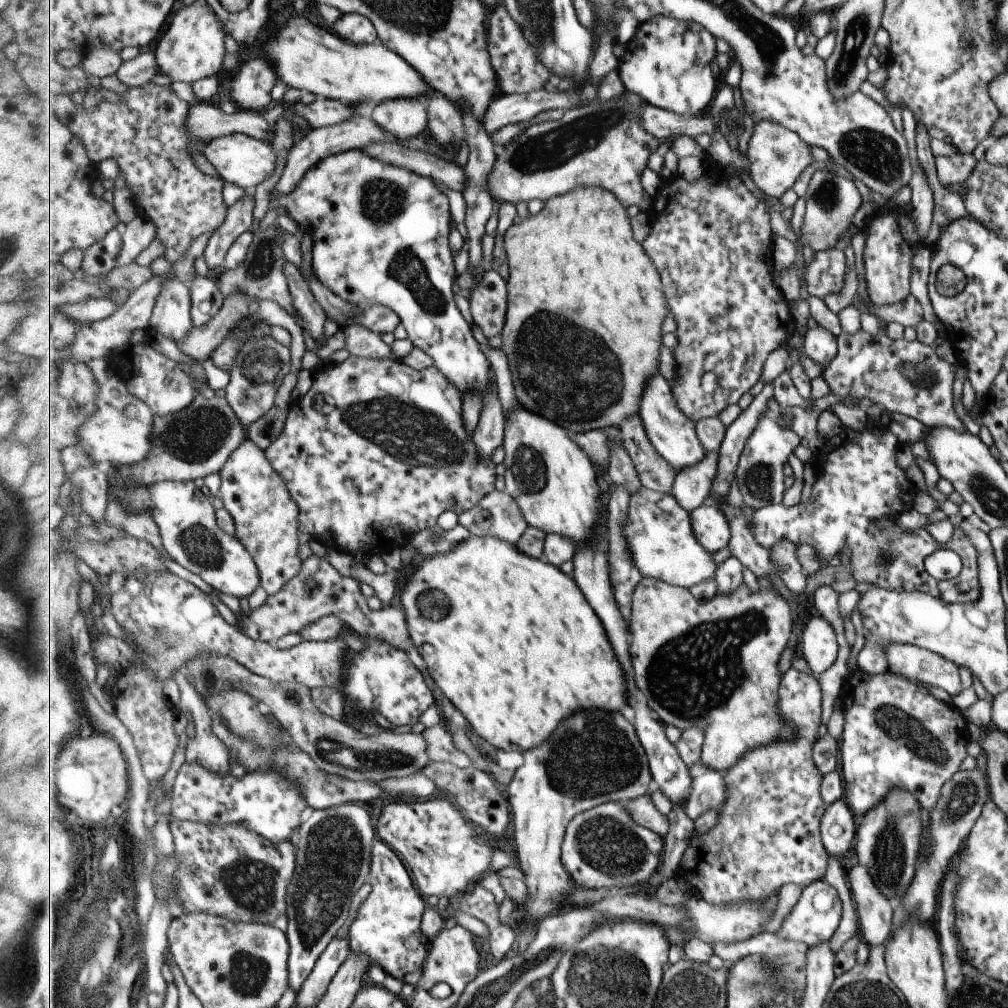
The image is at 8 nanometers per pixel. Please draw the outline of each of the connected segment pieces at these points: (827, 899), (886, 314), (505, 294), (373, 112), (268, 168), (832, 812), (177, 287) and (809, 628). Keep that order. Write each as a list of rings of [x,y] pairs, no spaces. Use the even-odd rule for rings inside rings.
[[[813,881],[801,895],[800,901],[786,916],[777,934],[785,940],[797,940],[804,942],[808,947],[811,945],[829,942],[835,929],[838,928],[842,916],[842,903],[838,897],[838,891],[823,881]]]
[[[911,293],[907,294],[905,300],[890,305],[874,305],[867,297],[855,294],[852,303],[860,312],[867,312],[876,319],[887,323],[899,323],[901,326],[914,326],[922,319],[922,308],[918,300]]]
[[[485,271],[472,289],[469,299],[473,322],[483,330],[487,338],[502,334],[508,311],[509,289],[501,273]]]
[[[425,97],[396,98],[383,101],[368,112],[383,130],[394,134],[398,140],[407,140],[428,130],[427,102]]]
[[[243,133],[213,139],[208,144],[205,154],[223,180],[238,185],[246,191],[252,191],[263,180],[267,180],[275,172],[275,166],[277,166],[277,154],[269,142]]]
[[[844,798],[826,805],[821,818],[821,839],[826,853],[841,858],[853,846],[855,823]]]
[[[167,279],[158,296],[150,320],[153,334],[183,340],[195,327],[192,321],[192,296],[190,285],[179,279]]]
[[[821,615],[811,616],[807,620],[803,626],[801,644],[802,656],[813,674],[825,672],[837,656],[833,627]]]

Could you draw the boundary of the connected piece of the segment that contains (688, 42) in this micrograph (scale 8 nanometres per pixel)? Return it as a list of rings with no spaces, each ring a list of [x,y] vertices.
[[[656,16],[644,22],[638,29],[635,38],[620,47],[619,70],[627,91],[636,92],[645,102],[656,107],[662,107],[677,114],[701,115],[701,112],[713,101],[717,80],[711,70],[711,59],[717,54],[717,40],[706,26],[693,21],[684,21],[673,17]]]

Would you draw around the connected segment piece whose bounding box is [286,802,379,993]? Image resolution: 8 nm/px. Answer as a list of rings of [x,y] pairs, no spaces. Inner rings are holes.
[[[360,803],[315,809],[300,826],[295,876],[286,901],[290,942],[290,987],[298,993],[318,964],[319,957],[349,918],[355,894],[370,882],[374,842],[379,838],[369,812]]]

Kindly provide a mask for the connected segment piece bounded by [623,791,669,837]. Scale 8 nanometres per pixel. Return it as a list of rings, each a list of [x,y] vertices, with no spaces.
[[[651,791],[636,799],[623,802],[623,804],[630,811],[631,818],[634,818],[636,823],[658,832],[663,837],[667,836],[669,820],[666,815],[657,810],[655,802],[651,800],[650,793]]]

